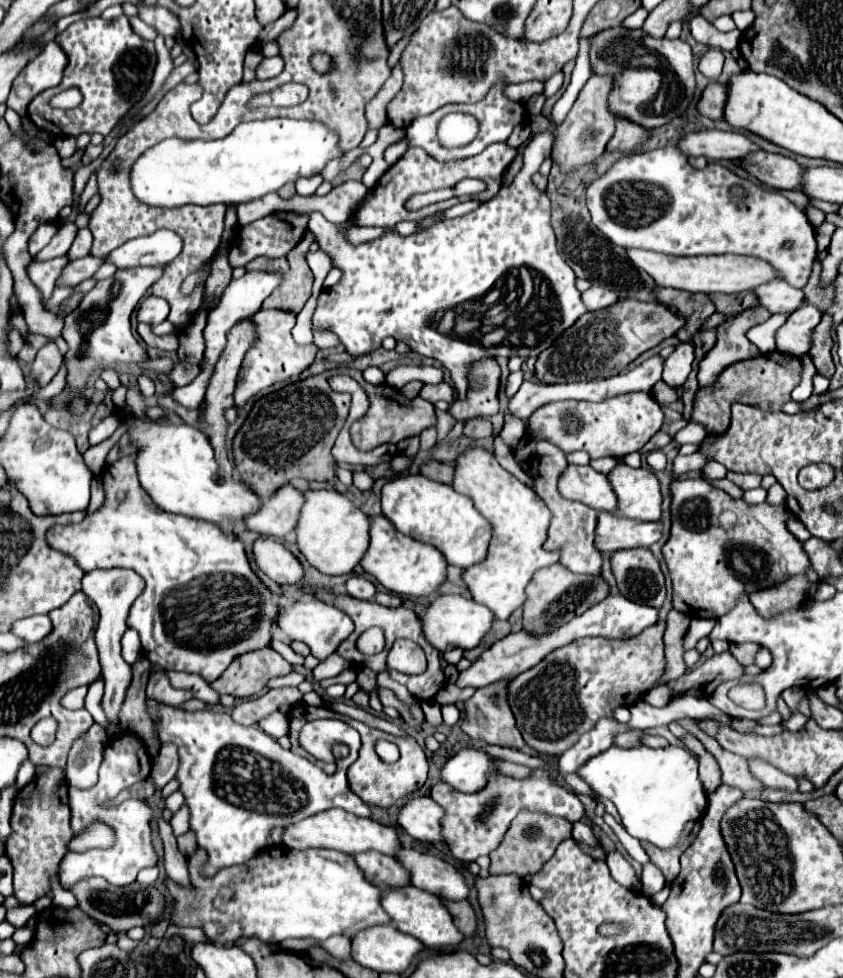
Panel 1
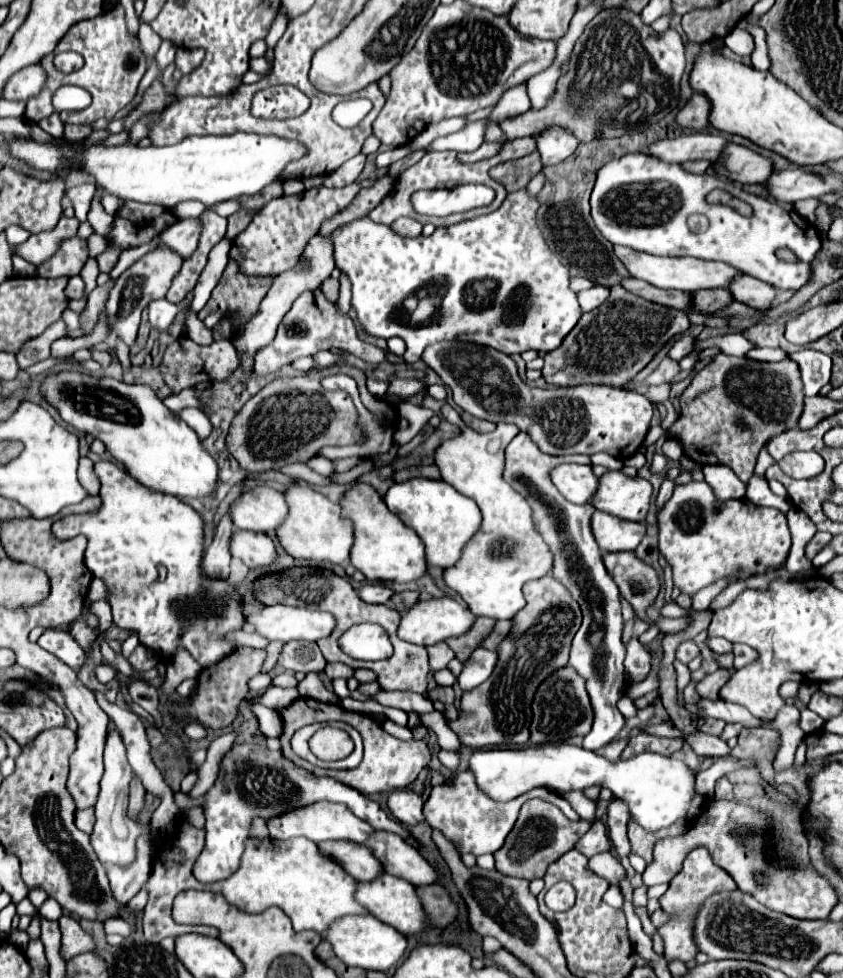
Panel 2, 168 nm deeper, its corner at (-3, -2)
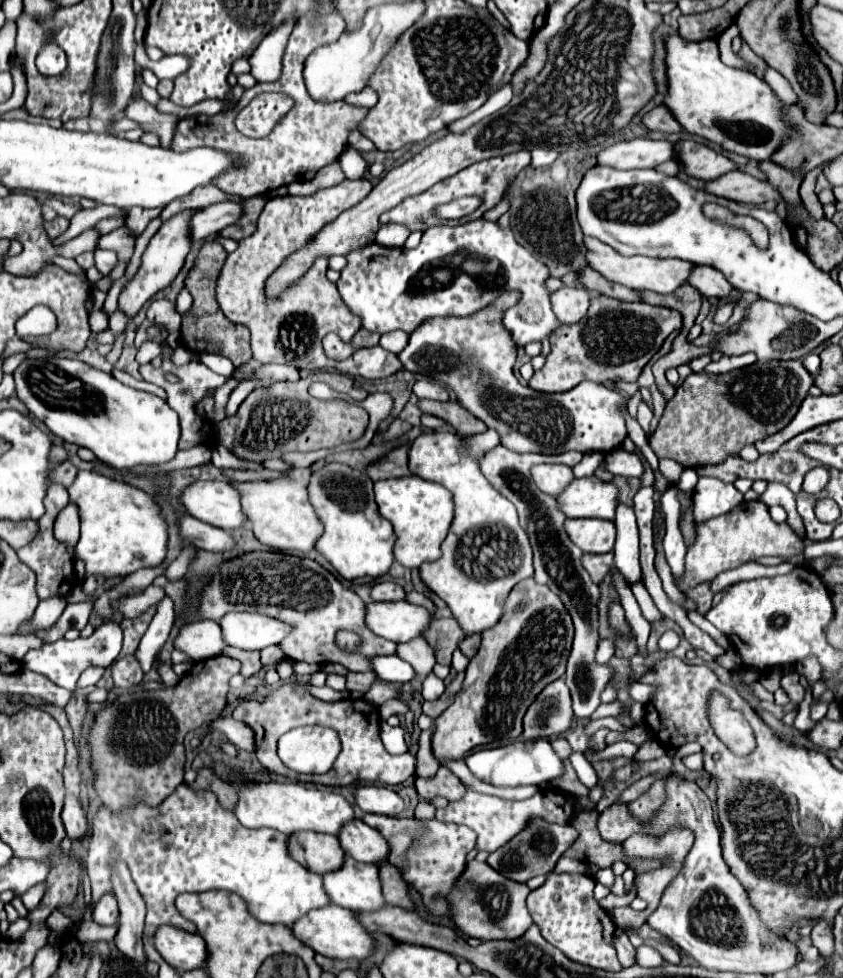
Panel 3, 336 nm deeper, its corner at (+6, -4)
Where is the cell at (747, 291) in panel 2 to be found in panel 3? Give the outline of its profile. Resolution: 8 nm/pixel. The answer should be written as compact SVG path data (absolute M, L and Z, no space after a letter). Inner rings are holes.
M696 266L696 270L692 272L692 282L690 282L696 290L700 290L702 296L706 298L730 298L734 292L734 286L726 280L726 276L716 270L716 268L708 268L708 266Z

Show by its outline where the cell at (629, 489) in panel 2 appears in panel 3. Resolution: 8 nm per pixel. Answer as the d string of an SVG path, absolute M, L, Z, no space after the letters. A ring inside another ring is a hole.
M598 476L576 478L560 498L560 508L568 518L604 518L614 520L620 504L620 490Z

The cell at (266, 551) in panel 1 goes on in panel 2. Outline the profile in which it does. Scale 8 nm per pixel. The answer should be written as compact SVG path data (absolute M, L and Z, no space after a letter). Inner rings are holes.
M235 530L231 534L231 554L241 558L249 568L267 566L277 558L275 544L267 534Z

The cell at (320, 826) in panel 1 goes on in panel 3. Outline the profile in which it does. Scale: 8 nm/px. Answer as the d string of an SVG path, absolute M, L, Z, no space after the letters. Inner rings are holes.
M260 782L256 786L244 786L238 792L236 818L246 828L274 828L284 834L292 832L322 832L338 834L340 828L354 818L354 810L336 792L324 792L302 782Z

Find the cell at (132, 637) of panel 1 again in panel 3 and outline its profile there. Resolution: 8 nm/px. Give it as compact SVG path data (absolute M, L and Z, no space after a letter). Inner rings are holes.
M104 622L90 638L76 638L76 640L60 638L52 644L44 642L40 648L30 650L22 658L22 666L48 676L54 684L58 684L70 692L76 692L76 682L78 682L78 676L84 672L84 668L88 668L88 666L108 668L118 658L120 648L122 648L120 624Z

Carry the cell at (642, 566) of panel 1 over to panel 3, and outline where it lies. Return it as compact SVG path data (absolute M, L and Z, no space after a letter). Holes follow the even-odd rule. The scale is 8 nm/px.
M606 552L606 554L584 554L582 562L584 562L584 568L588 570L590 578L596 584L602 584L602 580L614 568L614 554L612 552Z

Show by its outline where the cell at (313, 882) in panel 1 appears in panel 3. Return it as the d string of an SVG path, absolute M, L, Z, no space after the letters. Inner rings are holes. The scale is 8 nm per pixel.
M180 784L160 806L148 808L144 804L136 804L136 808L124 810L124 814L112 814L106 806L102 806L94 818L94 836L90 840L90 850L86 856L86 868L92 882L92 906L96 898L104 892L112 892L110 872L114 858L122 856L132 872L132 878L146 902L146 926L144 936L152 938L156 930L164 924L176 926L186 932L196 932L196 926L184 920L174 910L174 900L182 892L206 892L206 890L228 890L240 894L252 914L260 918L260 922L268 924L284 924L292 926L296 920L306 916L310 910L324 908L330 904L330 898L324 890L322 876L310 872L302 864L298 864L288 852L288 836L278 830L250 830L244 828L232 812L224 810L212 792L192 792L186 784Z

